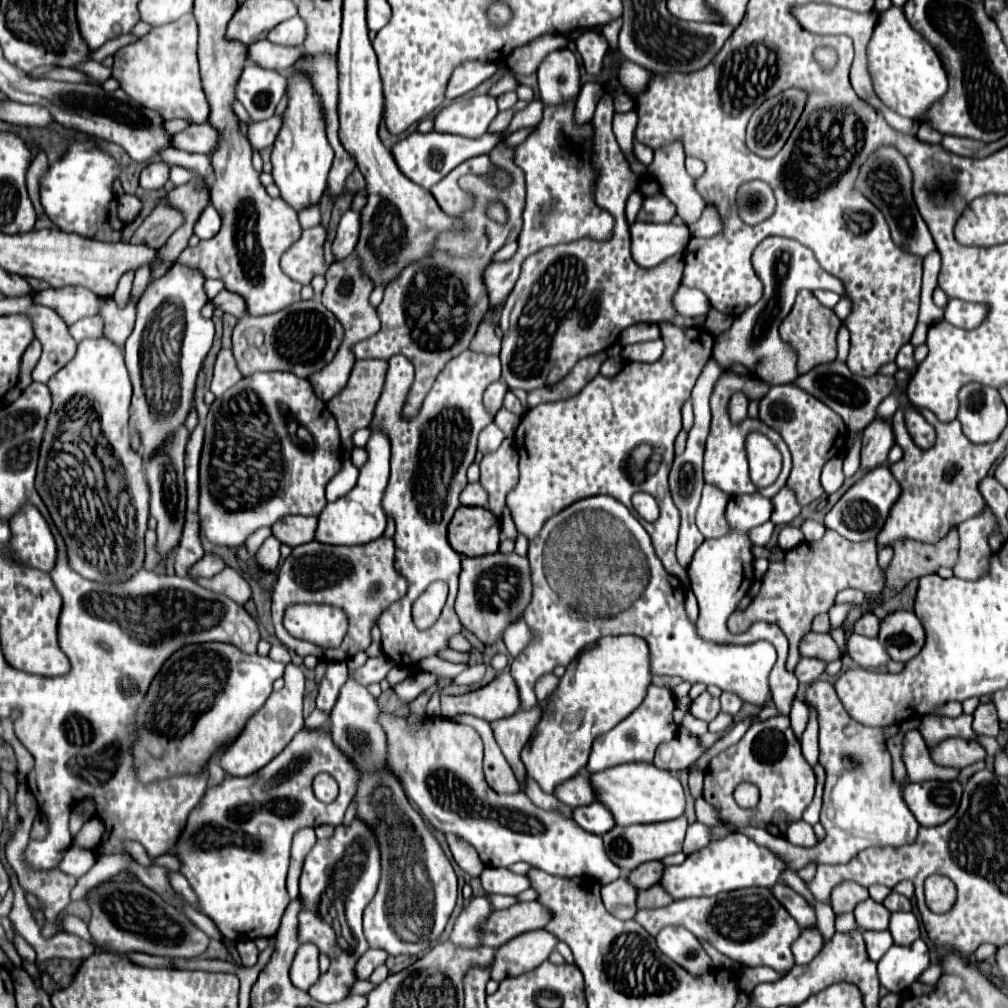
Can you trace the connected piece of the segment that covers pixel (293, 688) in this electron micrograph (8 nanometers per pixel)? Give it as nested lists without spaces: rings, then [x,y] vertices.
[[[287,664],[285,674],[283,674],[285,686],[279,692],[273,692],[271,698],[263,704],[263,708],[249,718],[247,726],[239,734],[239,738],[225,750],[221,756],[219,764],[229,776],[249,776],[261,770],[265,764],[269,764],[289,742],[291,738],[303,728],[303,686],[305,686],[305,676],[295,664]]]

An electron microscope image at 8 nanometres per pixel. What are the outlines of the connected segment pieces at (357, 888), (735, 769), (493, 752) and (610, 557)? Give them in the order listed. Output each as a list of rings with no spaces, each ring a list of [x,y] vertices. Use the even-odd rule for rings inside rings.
[[[353,820],[353,824],[349,828],[341,828],[337,826],[333,838],[329,840],[319,840],[315,844],[315,848],[309,852],[309,856],[305,858],[305,866],[303,866],[303,874],[301,874],[301,902],[303,902],[303,910],[299,914],[299,940],[303,942],[313,942],[319,946],[321,952],[327,952],[331,958],[331,966],[329,970],[323,974],[323,978],[319,978],[311,988],[309,994],[311,998],[315,998],[317,1002],[339,1002],[343,998],[349,996],[349,988],[355,982],[353,976],[353,966],[357,962],[357,958],[369,948],[363,936],[363,928],[361,928],[361,914],[363,908],[371,902],[371,898],[377,892],[377,884],[381,878],[381,866],[379,866],[379,846],[377,840],[373,836],[373,832],[361,822],[361,820]]]
[[[773,716],[765,722],[749,726],[745,736],[737,744],[729,746],[711,760],[705,772],[703,798],[719,812],[723,822],[733,824],[735,828],[765,828],[771,836],[785,838],[787,826],[801,820],[801,814],[813,800],[813,790],[815,774],[801,754],[799,740],[791,730],[789,718]],[[741,782],[753,782],[761,790],[761,800],[751,810],[739,808],[733,798],[733,790]]]
[[[457,716],[457,722],[469,724],[473,726],[483,744],[485,744],[485,760],[483,760],[483,770],[485,770],[485,778],[487,784],[495,790],[495,792],[517,792],[519,790],[519,782],[509,766],[509,762],[503,758],[495,738],[493,738],[493,730],[489,726],[489,722],[481,720],[481,718],[473,718],[473,716]]]
[[[591,496],[553,516],[543,526],[541,534],[529,544],[527,560],[531,566],[533,596],[525,608],[523,618],[531,630],[535,630],[535,640],[511,664],[511,674],[521,688],[523,710],[537,706],[533,686],[539,676],[549,674],[555,666],[567,666],[587,644],[599,640],[601,636],[619,634],[633,634],[647,642],[653,676],[679,676],[689,684],[715,684],[723,692],[737,694],[743,702],[755,706],[769,704],[769,672],[777,658],[775,648],[769,642],[755,642],[749,646],[717,646],[701,640],[697,636],[695,624],[691,624],[685,616],[685,600],[679,580],[669,574],[661,560],[655,556],[651,538],[645,528],[613,496]],[[597,602],[601,602],[599,608],[605,608],[605,614],[601,612],[599,616],[593,616],[593,612],[597,612]]]

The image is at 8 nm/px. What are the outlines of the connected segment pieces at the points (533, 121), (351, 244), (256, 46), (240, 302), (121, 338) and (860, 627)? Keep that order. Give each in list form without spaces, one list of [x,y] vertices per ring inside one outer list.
[[[533,100],[531,104],[527,104],[527,108],[515,112],[509,124],[509,128],[505,130],[505,134],[511,134],[519,128],[529,128],[529,126],[537,126],[543,118],[543,104],[539,100]]]
[[[347,210],[339,222],[337,228],[337,236],[331,244],[331,252],[333,252],[333,260],[339,262],[341,258],[347,258],[357,244],[357,236],[359,236],[359,212]]]
[[[257,40],[247,48],[247,58],[259,68],[271,68],[271,70],[287,70],[301,58],[301,48],[287,48],[287,46],[275,46],[267,40]]]
[[[221,290],[215,298],[211,298],[211,304],[215,308],[221,308],[227,314],[233,314],[235,318],[245,316],[245,300],[239,294],[233,294],[229,290]]]
[[[99,298],[99,304],[99,314],[105,320],[105,338],[117,342],[119,346],[125,346],[125,340],[131,334],[135,322],[135,304],[129,302],[123,310],[117,308],[113,298]]]
[[[865,614],[863,618],[859,618],[853,626],[853,632],[861,634],[861,636],[869,636],[869,638],[875,638],[879,634],[879,618],[875,614]]]

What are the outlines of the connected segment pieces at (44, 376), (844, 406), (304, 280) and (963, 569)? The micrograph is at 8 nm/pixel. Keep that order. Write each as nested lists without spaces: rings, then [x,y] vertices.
[[[53,326],[53,330],[47,330],[47,342],[43,342],[43,354],[33,368],[33,380],[45,384],[75,356],[75,350],[77,342],[69,334],[67,326]]]
[[[837,360],[815,366],[807,374],[799,376],[795,384],[805,392],[809,392],[811,396],[825,402],[831,410],[835,410],[843,418],[847,428],[853,432],[861,432],[867,424],[871,424],[877,416],[877,406],[897,388],[897,382],[893,376],[883,376],[883,374],[875,374],[869,378],[855,376],[843,362],[837,362]]]
[[[323,224],[303,230],[295,246],[289,246],[289,250],[281,256],[283,272],[291,280],[303,286],[309,284],[315,276],[325,276],[329,268],[325,254],[323,254],[325,240],[327,240],[327,228]]]
[[[985,506],[985,510],[977,518],[969,518],[961,522],[959,526],[959,562],[953,568],[957,578],[963,580],[977,580],[987,574],[989,568],[989,536],[999,530],[997,516],[991,508]]]

